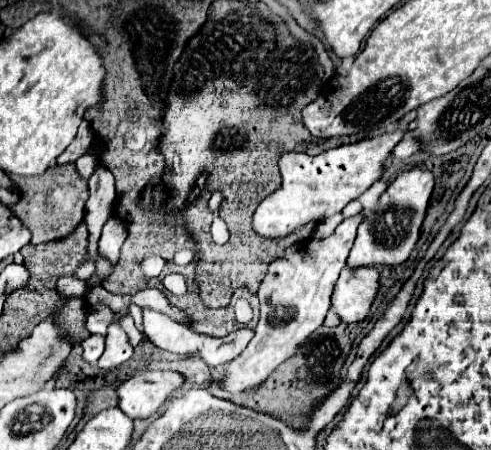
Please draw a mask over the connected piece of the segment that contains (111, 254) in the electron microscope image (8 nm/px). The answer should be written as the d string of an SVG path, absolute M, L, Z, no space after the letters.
M112 217L110 221L106 221L104 229L102 229L102 239L100 239L100 251L104 251L104 255L112 261L112 265L116 265L118 255L120 255L120 247L126 239L126 223L118 217Z

